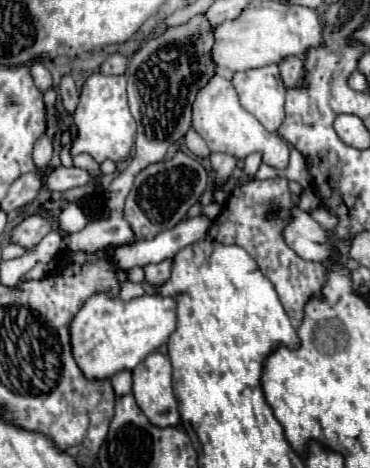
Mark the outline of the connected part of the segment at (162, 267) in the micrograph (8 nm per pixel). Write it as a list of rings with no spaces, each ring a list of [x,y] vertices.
[[[166,259],[166,261],[156,263],[156,265],[146,265],[144,267],[146,283],[152,283],[152,285],[166,283],[168,277],[170,277],[170,269],[172,269],[172,259]]]

